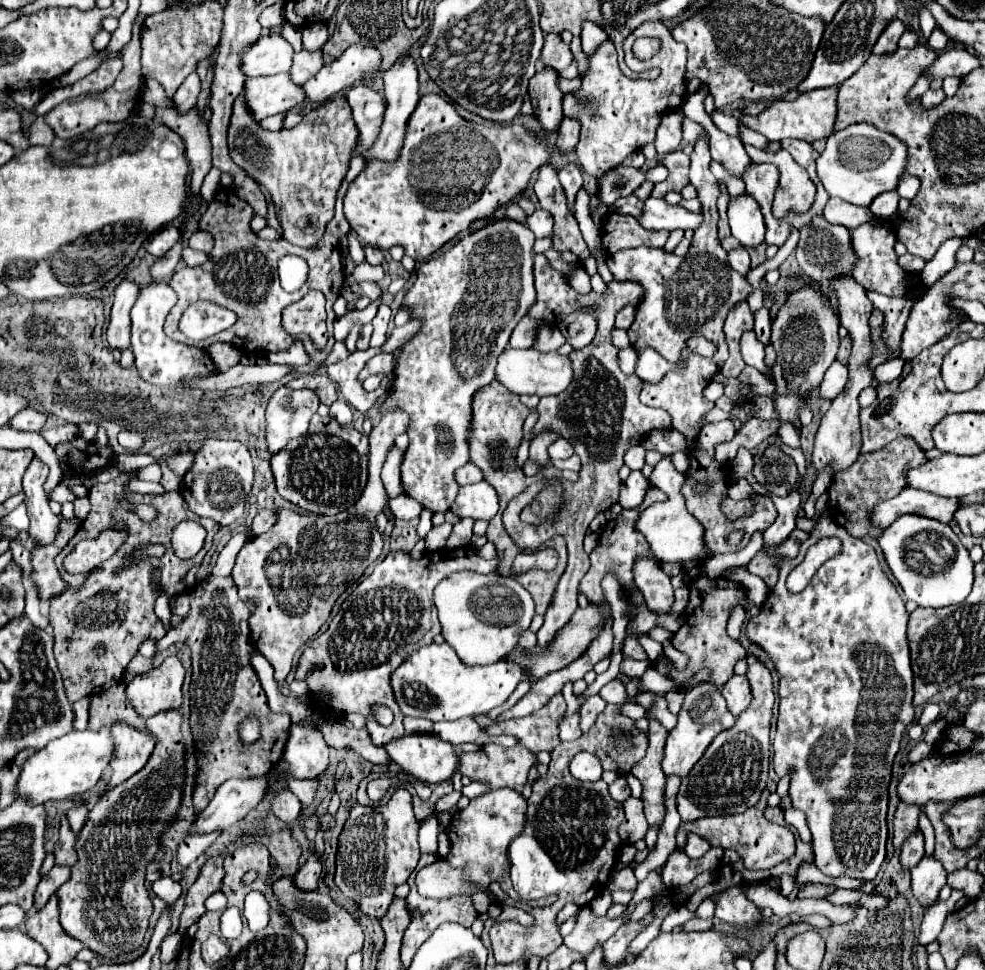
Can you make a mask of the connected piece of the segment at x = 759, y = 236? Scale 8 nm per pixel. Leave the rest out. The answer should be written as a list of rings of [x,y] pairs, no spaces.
[[[743,193],[729,201],[727,207],[729,215],[729,227],[731,235],[747,249],[757,247],[763,243],[765,237],[765,225],[763,225],[763,213],[759,203],[749,195]]]

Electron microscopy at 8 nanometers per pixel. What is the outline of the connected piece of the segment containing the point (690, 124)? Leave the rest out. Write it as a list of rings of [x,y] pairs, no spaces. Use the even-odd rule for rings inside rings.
[[[683,117],[683,143],[693,143],[699,135],[701,135],[703,127],[699,127],[699,123],[691,121],[689,117]]]

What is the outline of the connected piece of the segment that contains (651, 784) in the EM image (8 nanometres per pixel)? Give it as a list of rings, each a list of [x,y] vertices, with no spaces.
[[[649,719],[649,749],[643,761],[639,761],[631,771],[643,785],[641,801],[645,805],[645,817],[649,827],[661,827],[665,819],[665,773],[661,767],[665,749],[667,729]]]

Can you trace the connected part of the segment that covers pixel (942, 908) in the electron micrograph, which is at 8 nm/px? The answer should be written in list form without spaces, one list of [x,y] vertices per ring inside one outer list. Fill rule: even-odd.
[[[953,891],[951,897],[947,901],[941,901],[937,905],[933,905],[925,917],[923,917],[923,925],[921,925],[921,933],[919,933],[919,945],[927,945],[931,941],[935,941],[935,937],[941,933],[943,929],[943,923],[945,923],[945,917],[955,911],[955,903],[957,903],[957,895],[963,895],[961,891]]]

